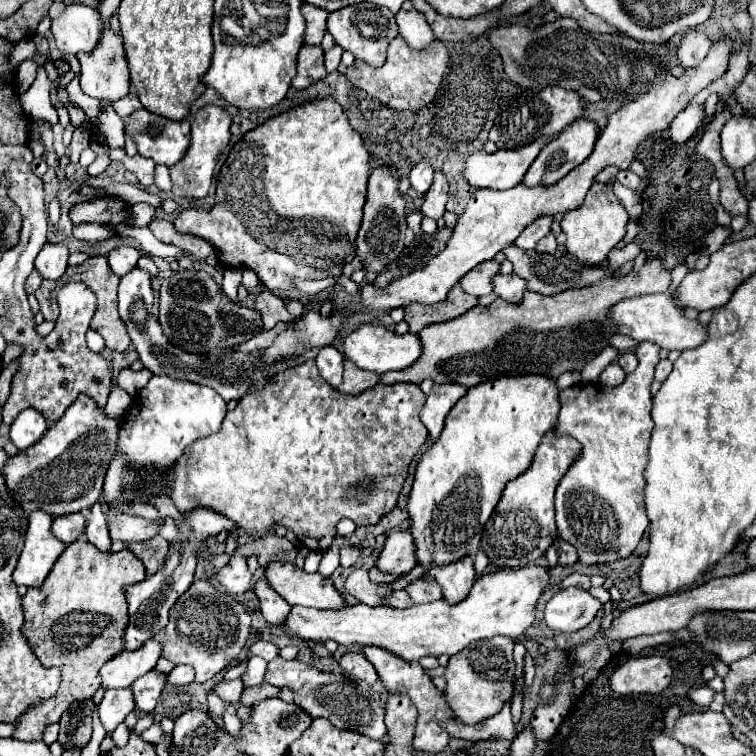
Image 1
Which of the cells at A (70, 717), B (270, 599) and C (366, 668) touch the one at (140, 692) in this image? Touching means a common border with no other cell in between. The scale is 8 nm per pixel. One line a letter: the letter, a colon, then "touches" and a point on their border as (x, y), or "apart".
A: apart
B: apart
C: apart

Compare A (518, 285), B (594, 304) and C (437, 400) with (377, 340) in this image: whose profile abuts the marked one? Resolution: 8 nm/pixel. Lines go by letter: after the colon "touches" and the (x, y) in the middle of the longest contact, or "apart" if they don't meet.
A: apart
B: touches (413, 362)
C: apart

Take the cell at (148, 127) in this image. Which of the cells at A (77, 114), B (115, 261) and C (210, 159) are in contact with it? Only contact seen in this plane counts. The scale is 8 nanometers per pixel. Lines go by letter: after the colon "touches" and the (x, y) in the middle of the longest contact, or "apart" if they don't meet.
A: apart
B: apart
C: touches (188, 145)

